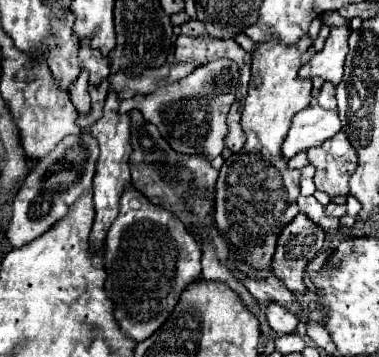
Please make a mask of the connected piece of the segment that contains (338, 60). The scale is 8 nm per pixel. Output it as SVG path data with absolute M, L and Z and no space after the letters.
M333 26L331 34L323 46L321 52L317 52L301 70L299 74L303 78L315 78L321 76L323 80L333 82L335 86L343 78L343 66L345 66L345 56L349 52L347 38L351 34L349 26Z

